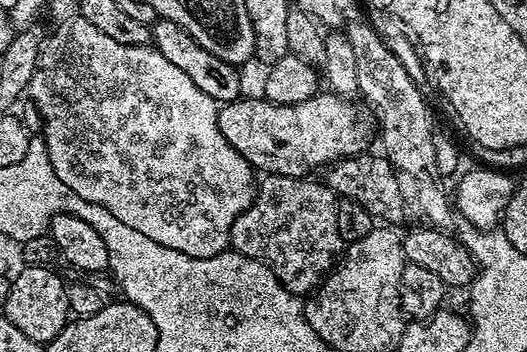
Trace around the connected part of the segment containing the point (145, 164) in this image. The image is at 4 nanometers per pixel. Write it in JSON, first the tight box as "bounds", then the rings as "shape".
{"bounds":[29,16,257,258],"shape":[[[72,16],[67,18],[55,31],[46,35],[42,48],[39,50],[39,59],[35,65],[35,71],[31,77],[29,87],[30,105],[39,113],[41,123],[41,137],[49,152],[49,160],[53,164],[53,172],[61,176],[61,181],[69,184],[81,200],[89,200],[93,204],[101,204],[101,208],[109,208],[113,216],[121,224],[129,224],[129,228],[134,228],[136,232],[142,232],[144,236],[149,236],[149,240],[157,240],[157,244],[165,244],[165,248],[173,248],[177,252],[185,252],[185,256],[194,258],[212,258],[223,253],[231,244],[231,229],[233,220],[245,212],[245,208],[251,206],[255,198],[257,189],[257,174],[250,162],[225,136],[221,136],[219,127],[219,106],[181,68],[177,68],[157,52],[154,45],[134,46],[133,44],[121,44],[117,40],[112,40],[110,36],[105,36],[105,32],[98,30],[94,24],[89,24],[89,20]]]}

